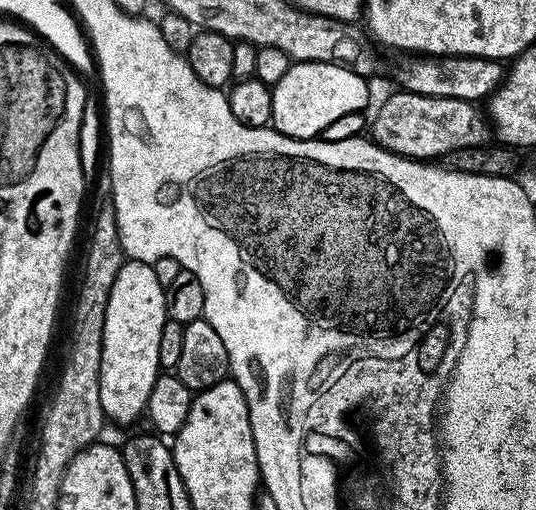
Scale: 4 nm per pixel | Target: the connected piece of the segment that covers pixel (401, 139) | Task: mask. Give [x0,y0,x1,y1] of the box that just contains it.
[372,89,491,161]

